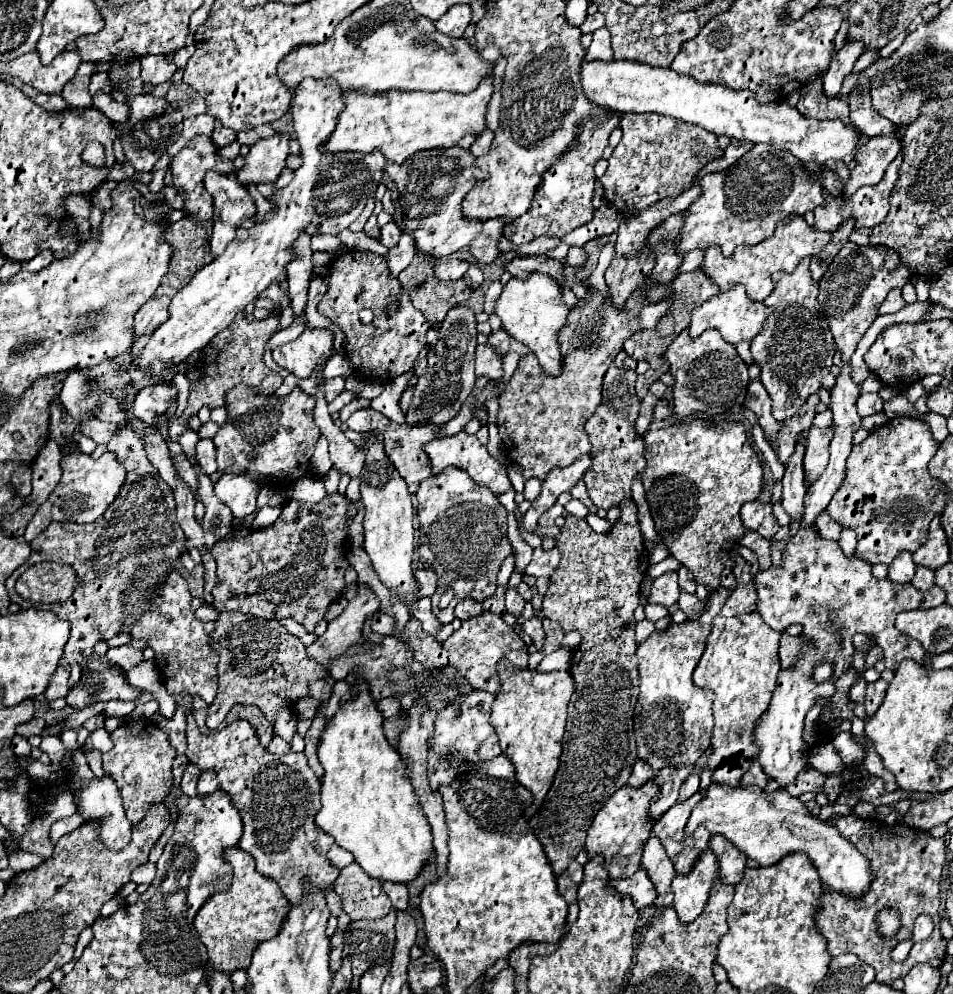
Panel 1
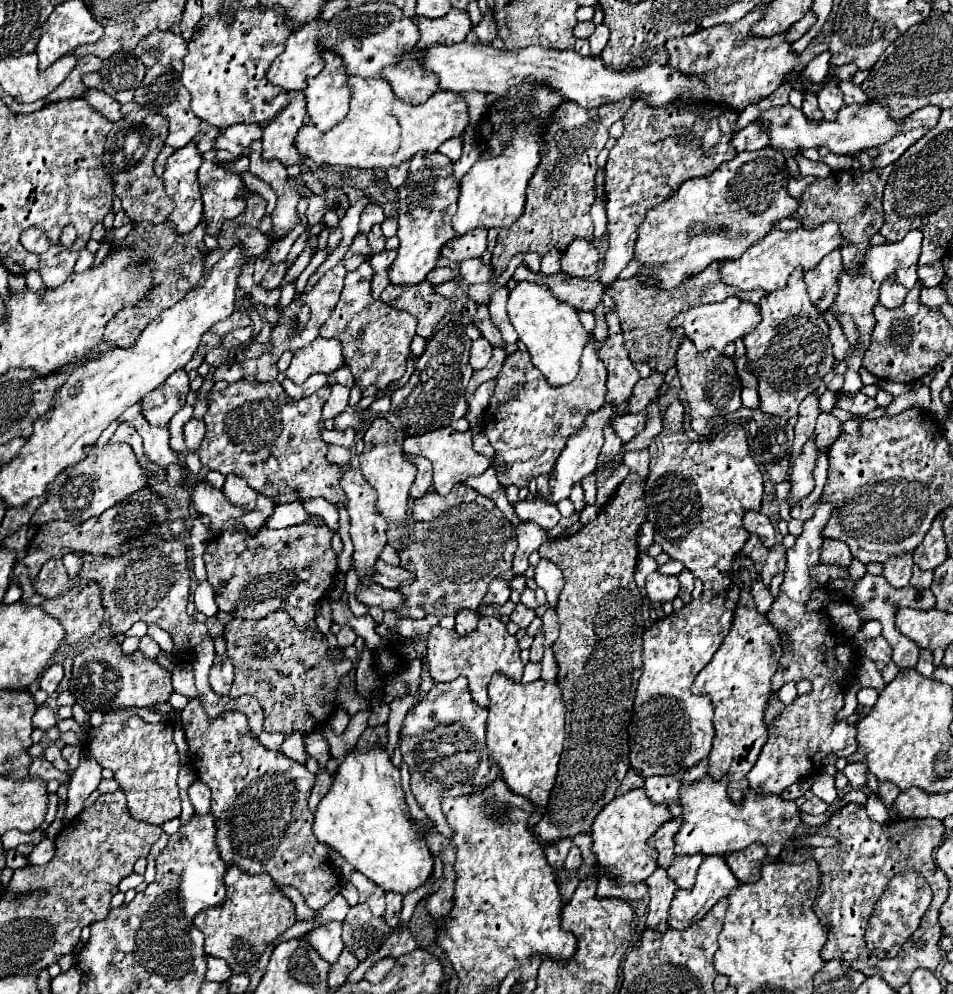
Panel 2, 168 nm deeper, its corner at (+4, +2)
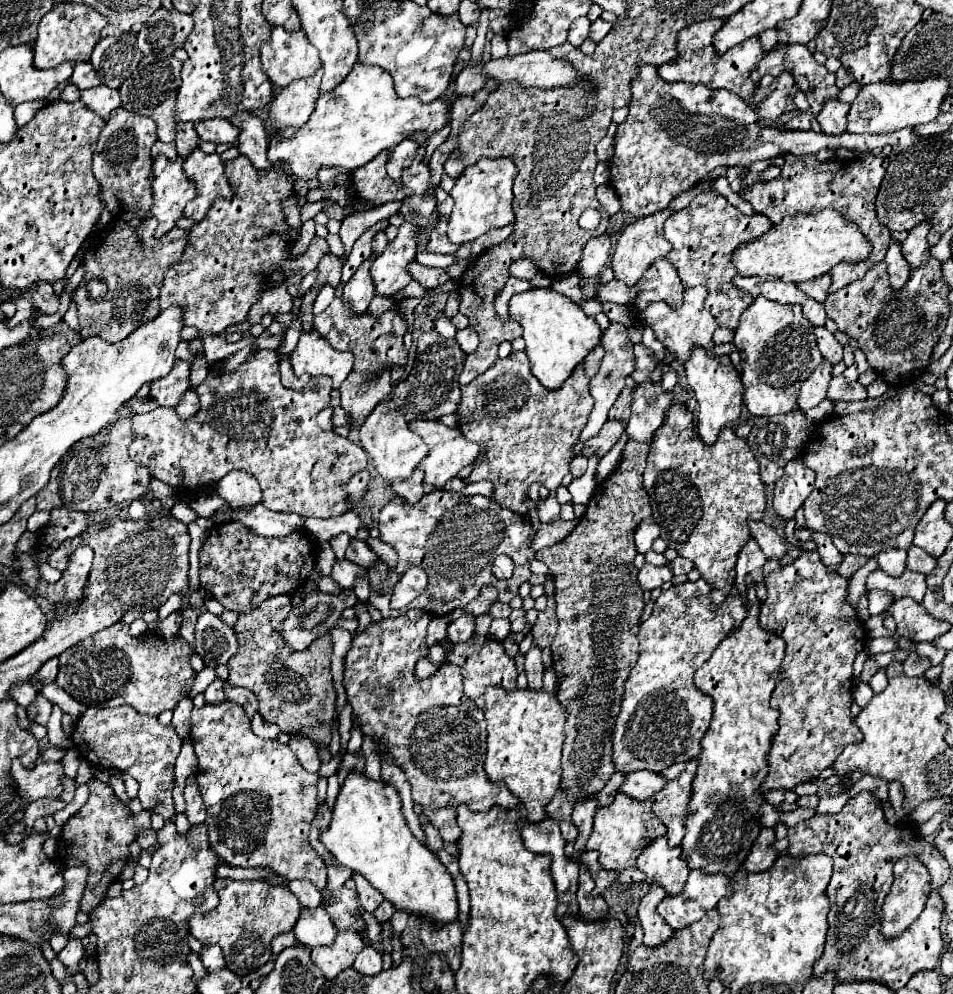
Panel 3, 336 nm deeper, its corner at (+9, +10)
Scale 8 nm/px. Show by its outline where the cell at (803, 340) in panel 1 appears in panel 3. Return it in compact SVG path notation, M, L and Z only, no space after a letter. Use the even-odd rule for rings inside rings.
M756 297L742 313L734 331L734 345L742 349L744 403L752 415L778 415L796 407L796 393L804 379L822 361L816 345L814 325L804 317L800 305L782 305L766 297Z

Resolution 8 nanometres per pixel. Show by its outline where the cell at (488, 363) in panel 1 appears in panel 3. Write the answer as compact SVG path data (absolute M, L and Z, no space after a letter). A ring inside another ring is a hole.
M466 327L466 329L462 329L462 331L458 331L456 333L456 341L458 341L458 345L462 347L462 351L466 353L466 355L470 355L472 351L476 351L476 347L478 347L478 333L474 331L474 329L470 329L470 327Z

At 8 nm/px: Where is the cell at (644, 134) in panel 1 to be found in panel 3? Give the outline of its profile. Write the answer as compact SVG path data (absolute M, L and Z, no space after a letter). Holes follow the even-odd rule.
M646 65L642 73L638 73L632 81L632 101L628 105L628 117L624 123L618 125L614 135L614 157L610 161L610 181L620 199L622 213L630 219L648 217L664 207L682 191L688 191L696 181L704 181L710 171L716 167L728 165L748 165L752 161L772 159L784 153L792 155L816 155L820 149L848 149L858 153L876 153L886 145L892 145L892 151L904 151L914 141L912 129L902 129L886 135L828 135L828 133L814 133L814 131L790 131L782 127L762 127L758 125L758 117L750 105L746 105L738 95L726 89L708 89L704 85L692 83L666 83L656 73L656 67Z

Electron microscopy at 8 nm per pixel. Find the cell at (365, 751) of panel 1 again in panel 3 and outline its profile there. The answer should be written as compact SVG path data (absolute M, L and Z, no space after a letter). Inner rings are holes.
M352 769L338 791L328 829L320 831L320 841L342 865L362 873L394 907L428 915L436 925L444 925L458 913L452 875L412 835L400 807L402 799L396 787L386 781L372 781Z

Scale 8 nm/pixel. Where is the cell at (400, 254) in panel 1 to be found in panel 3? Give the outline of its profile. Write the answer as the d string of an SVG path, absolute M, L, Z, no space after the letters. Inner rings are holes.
M370 255L366 261L360 263L360 267L356 269L356 273L352 275L352 279L344 285L344 301L352 303L352 311L356 315L364 313L374 297L374 281L370 277L370 265L374 261L374 255Z

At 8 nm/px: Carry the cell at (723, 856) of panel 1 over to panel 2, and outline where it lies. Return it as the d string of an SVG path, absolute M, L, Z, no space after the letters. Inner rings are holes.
M757 843L749 845L743 851L735 851L735 853L725 855L729 869L733 871L733 875L741 883L753 883L753 881L761 879L763 859L765 859L765 847L757 845Z

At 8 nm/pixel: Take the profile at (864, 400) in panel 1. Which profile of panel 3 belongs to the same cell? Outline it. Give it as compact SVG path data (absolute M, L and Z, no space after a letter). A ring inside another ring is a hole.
M842 375L832 377L828 385L828 399L832 401L862 401L866 399L866 387L862 387L858 381L850 383Z

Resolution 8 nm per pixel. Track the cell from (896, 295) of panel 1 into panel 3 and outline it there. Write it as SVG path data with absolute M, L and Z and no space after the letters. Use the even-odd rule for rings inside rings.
M890 241L890 247L886 251L884 263L888 265L888 275L890 275L890 287L892 289L902 289L904 283L910 277L910 265L904 261L900 253L900 243Z

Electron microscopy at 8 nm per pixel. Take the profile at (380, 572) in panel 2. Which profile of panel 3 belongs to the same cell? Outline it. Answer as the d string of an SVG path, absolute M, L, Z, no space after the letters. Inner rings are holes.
M356 539L350 541L350 545L346 549L346 559L352 561L352 563L356 563L356 565L362 565L366 569L372 569L372 567L376 567L380 563L378 555L366 543L356 541Z

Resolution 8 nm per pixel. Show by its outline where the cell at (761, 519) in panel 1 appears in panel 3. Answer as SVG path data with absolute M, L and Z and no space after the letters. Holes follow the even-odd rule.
M748 519L748 527L750 527L752 537L758 541L760 549L764 551L768 559L782 559L786 555L786 543L776 533L774 527L766 525L764 521L754 521L754 519Z

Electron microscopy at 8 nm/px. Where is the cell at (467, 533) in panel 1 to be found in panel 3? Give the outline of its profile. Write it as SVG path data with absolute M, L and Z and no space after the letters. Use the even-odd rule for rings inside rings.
M432 491L422 497L420 503L412 507L412 517L390 517L390 503L380 511L380 539L394 545L398 551L398 563L392 573L388 567L376 565L370 569L370 601L382 617L398 617L400 611L408 609L424 609L430 615L446 615L454 609L466 607L472 599L478 597L482 585L494 585L498 589L498 601L510 603L518 593L520 583L528 581L530 559L534 559L534 551L528 545L530 535L534 533L532 525L516 515L510 509L496 505L494 499L474 495L466 497L456 491ZM496 555L508 555L514 561L514 575L506 581L496 579L492 573L492 561ZM412 565L418 565L428 575L428 585L420 597L416 597L408 607L400 611L390 609L390 597L398 577ZM376 587L384 587L384 595L376 593Z

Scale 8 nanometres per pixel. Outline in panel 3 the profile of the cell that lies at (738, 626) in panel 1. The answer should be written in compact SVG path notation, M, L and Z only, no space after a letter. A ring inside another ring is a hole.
M748 589L746 597L746 619L726 635L712 657L694 673L694 685L714 699L714 713L702 737L698 773L692 783L688 829L682 841L690 869L726 873L730 877L740 869L752 841L756 841L762 829L756 821L762 797L760 779L768 773L764 757L768 755L768 741L776 733L778 717L776 709L768 705L768 697L776 687L784 657L784 639L774 631L762 629L758 623L760 599L756 591Z

